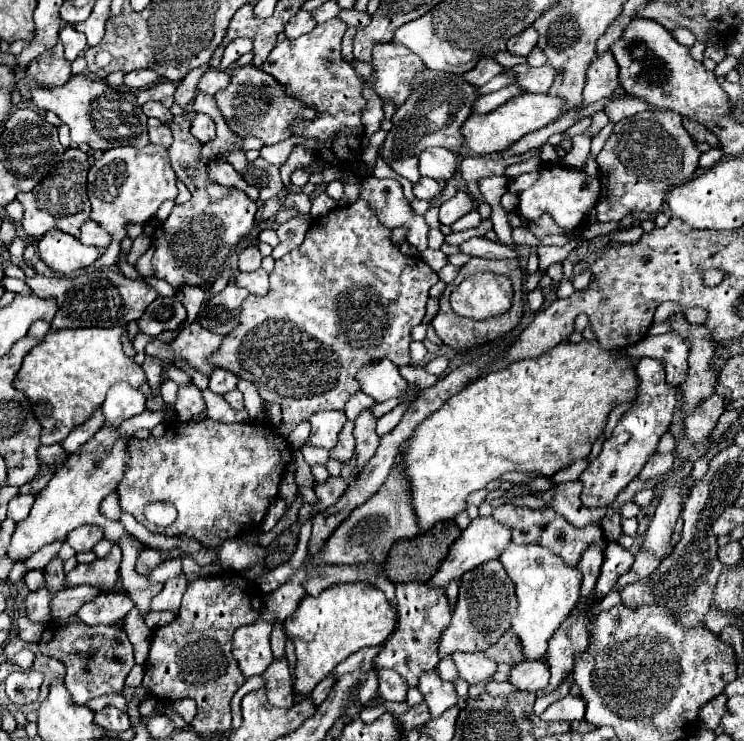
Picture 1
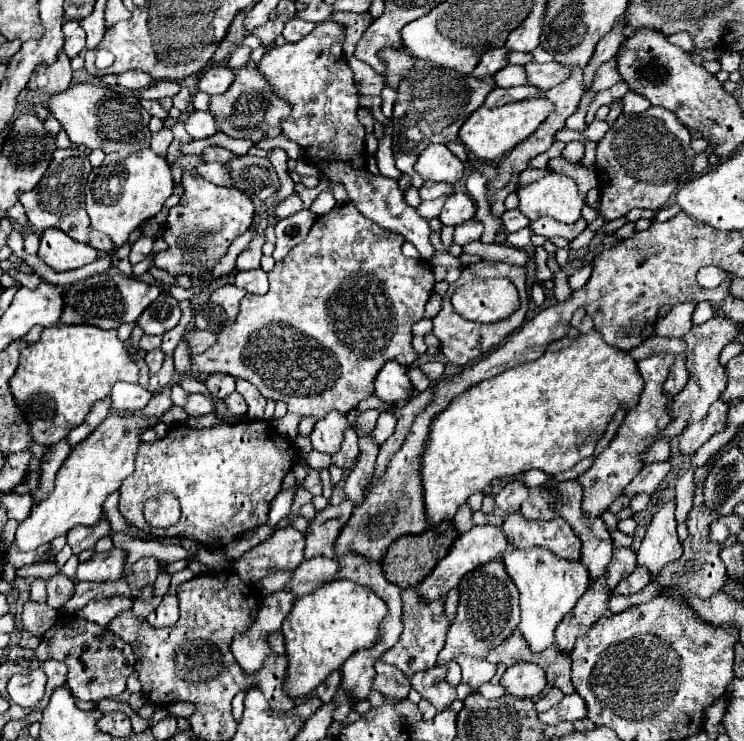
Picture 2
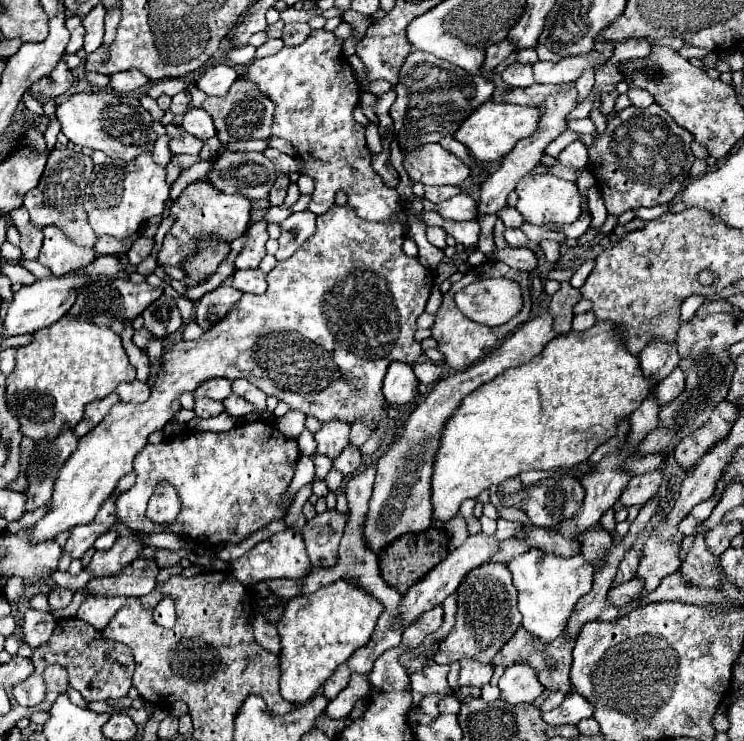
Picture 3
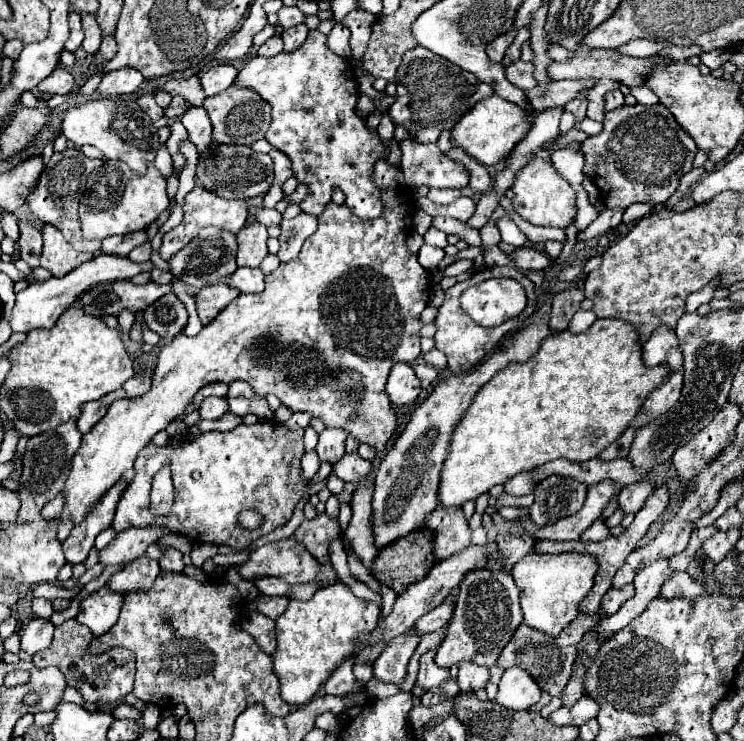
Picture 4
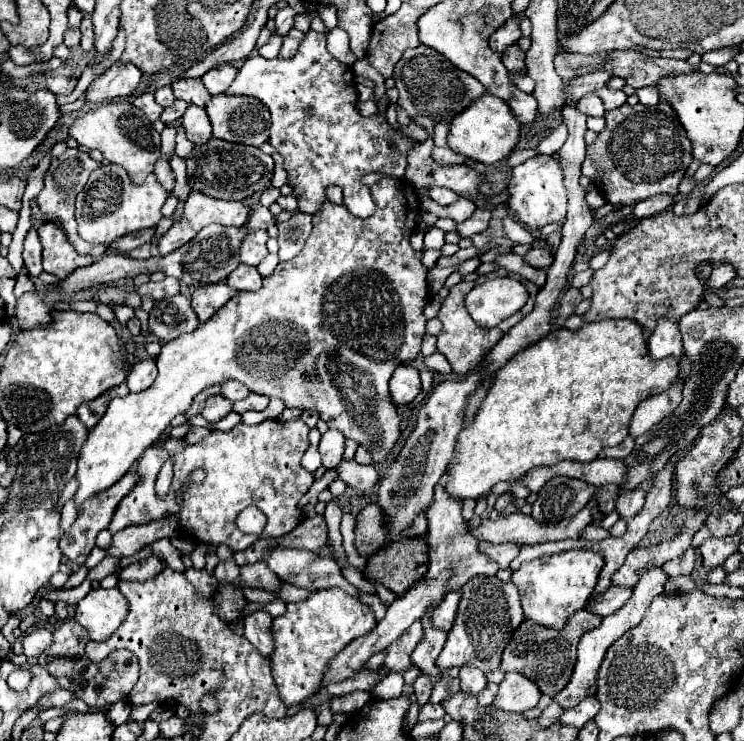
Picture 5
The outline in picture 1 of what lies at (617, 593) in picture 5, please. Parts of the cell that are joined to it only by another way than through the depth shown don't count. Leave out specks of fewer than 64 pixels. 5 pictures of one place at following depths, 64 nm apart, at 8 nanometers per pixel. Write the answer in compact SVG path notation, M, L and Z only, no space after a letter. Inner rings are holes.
M640 550L638 554L636 554L636 560L634 560L634 566L630 568L630 572L626 572L620 580L618 580L618 584L616 584L616 588L620 590L624 584L630 584L630 582L636 582L638 578L646 578L646 574L650 574L650 572L654 572L658 566L660 566L660 562L662 560L658 560L658 558L654 558L654 554L650 554L650 552L646 552L646 550Z

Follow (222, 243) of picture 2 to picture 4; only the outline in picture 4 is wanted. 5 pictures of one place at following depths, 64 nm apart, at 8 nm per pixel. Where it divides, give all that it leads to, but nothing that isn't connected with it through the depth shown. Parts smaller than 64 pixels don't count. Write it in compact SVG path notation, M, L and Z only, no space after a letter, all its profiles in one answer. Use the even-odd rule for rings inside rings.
M196 186L192 192L188 192L184 196L184 218L180 222L180 226L172 228L170 232L164 234L162 238L162 246L160 246L160 256L164 260L170 260L172 256L176 256L192 238L198 236L198 232L206 226L216 226L222 230L228 230L232 234L238 234L248 218L248 204L244 200L228 200L228 198L220 198L216 194L212 194L210 190L204 190L202 186Z

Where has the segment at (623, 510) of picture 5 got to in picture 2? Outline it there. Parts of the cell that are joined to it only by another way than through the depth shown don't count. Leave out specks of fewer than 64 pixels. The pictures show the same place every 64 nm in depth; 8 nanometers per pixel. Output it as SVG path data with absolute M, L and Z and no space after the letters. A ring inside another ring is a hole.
M652 462L652 464L646 464L642 468L642 472L630 482L630 486L624 490L624 494L628 496L634 496L634 494L640 494L640 492L646 492L646 494L652 494L656 490L656 486L662 482L662 478L670 472L670 462Z

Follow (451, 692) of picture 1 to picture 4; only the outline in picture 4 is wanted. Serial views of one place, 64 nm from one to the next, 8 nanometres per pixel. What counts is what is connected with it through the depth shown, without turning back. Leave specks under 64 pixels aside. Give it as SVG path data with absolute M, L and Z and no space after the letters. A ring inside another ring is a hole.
M430 650L420 658L420 670L416 676L416 686L420 686L424 692L432 692L432 690L440 688L450 678L448 668L436 666L434 654L436 654L436 650Z

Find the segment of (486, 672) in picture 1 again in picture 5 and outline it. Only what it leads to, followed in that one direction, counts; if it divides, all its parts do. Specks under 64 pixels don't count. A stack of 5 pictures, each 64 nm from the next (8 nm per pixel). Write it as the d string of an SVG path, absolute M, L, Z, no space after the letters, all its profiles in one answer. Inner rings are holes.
M462 666L460 668L460 690L468 694L478 694L486 688L486 674L476 666Z

